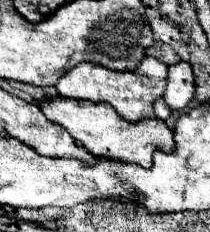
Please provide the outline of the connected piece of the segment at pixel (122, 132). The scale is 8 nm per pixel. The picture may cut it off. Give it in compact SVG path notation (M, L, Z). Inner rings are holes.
M62 96L40 100L38 106L50 122L66 128L74 140L78 140L90 154L98 158L112 158L138 166L152 166L152 154L156 148L172 150L174 146L172 130L158 118L130 124L122 120L110 104L94 104L88 100L72 100Z

